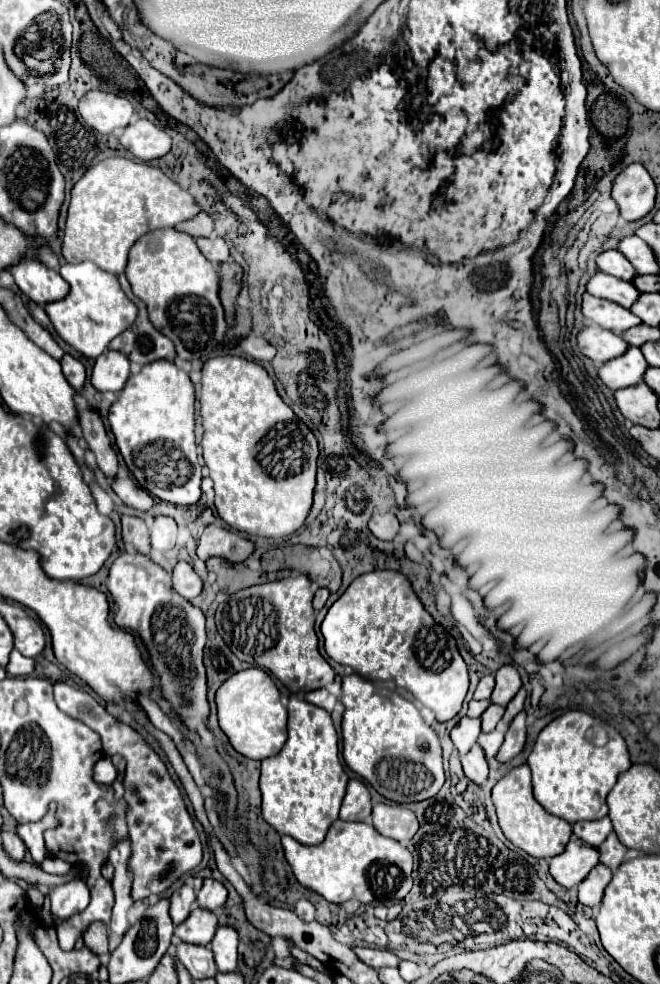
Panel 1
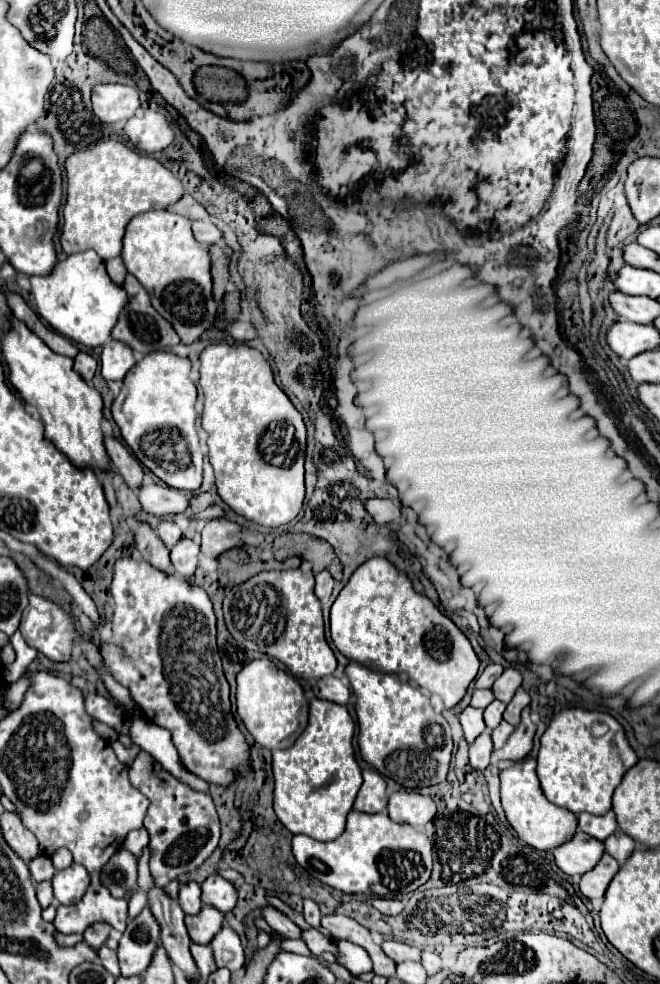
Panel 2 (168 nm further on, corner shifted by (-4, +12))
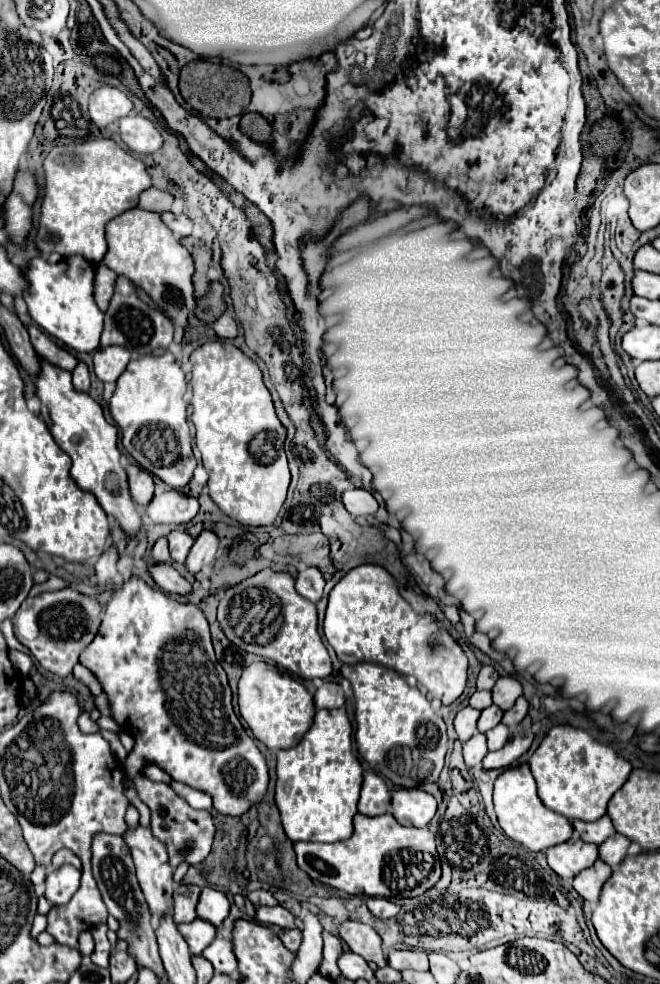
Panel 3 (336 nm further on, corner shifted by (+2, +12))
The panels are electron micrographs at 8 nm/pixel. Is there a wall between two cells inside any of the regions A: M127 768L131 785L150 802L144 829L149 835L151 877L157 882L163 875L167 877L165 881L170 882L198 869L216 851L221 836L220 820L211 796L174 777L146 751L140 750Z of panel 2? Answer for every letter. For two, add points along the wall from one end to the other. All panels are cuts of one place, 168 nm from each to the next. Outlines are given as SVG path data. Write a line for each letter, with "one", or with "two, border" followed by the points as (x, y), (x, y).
A: one

